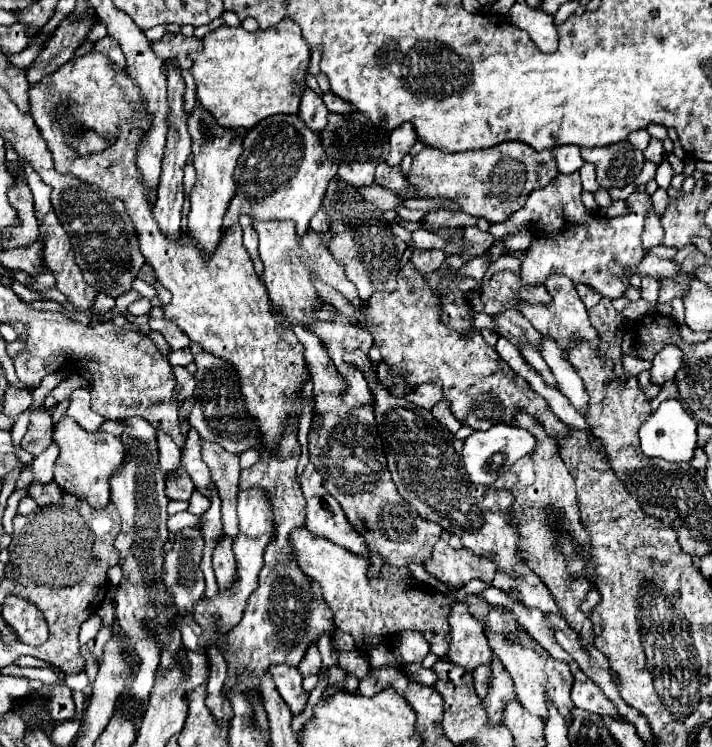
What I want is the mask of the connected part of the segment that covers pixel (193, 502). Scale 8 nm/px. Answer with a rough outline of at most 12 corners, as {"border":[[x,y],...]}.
{"border":[[191,496],[189,512],[205,514],[211,502],[205,496]]}

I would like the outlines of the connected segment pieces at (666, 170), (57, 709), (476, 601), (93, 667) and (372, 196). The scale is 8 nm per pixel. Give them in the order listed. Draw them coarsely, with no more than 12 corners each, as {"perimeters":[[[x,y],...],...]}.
{"perimeters":[[[667,160],[659,164],[655,182],[659,188],[669,188],[673,168]],[[57,684],[49,692],[53,720],[71,720],[75,704],[71,690]],[[465,596],[471,616],[485,624],[485,612],[493,606],[481,596]],[[85,644],[81,646],[81,654],[85,658],[85,672],[93,682],[97,676],[97,664]],[[377,184],[357,188],[361,200],[379,210],[393,210],[403,202]]]}

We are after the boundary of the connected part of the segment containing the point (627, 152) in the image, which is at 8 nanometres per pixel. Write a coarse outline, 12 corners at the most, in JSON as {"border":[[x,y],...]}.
{"border":[[627,140],[583,148],[601,188],[633,184],[643,152]]}

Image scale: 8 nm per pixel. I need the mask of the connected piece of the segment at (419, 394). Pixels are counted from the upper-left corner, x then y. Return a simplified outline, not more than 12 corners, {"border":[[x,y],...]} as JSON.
{"border":[[421,384],[405,398],[431,410],[443,400],[441,384]]}

